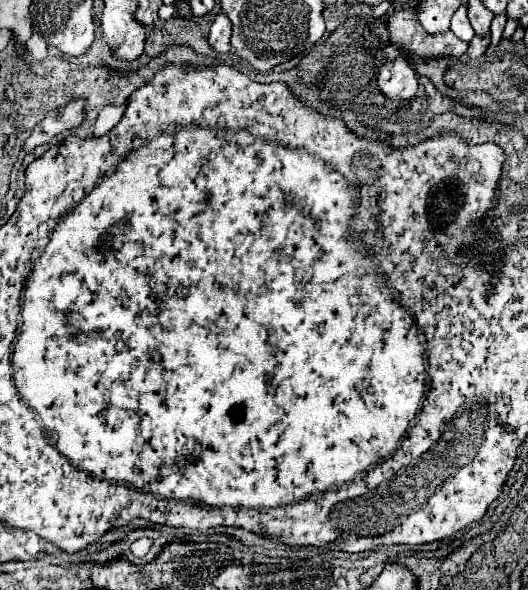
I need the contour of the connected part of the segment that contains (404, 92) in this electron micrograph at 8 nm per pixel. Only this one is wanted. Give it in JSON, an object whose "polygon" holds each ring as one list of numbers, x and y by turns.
{"polygon":[[406,55,388,61,378,71,378,87,388,99,412,99,418,91,418,79]]}

